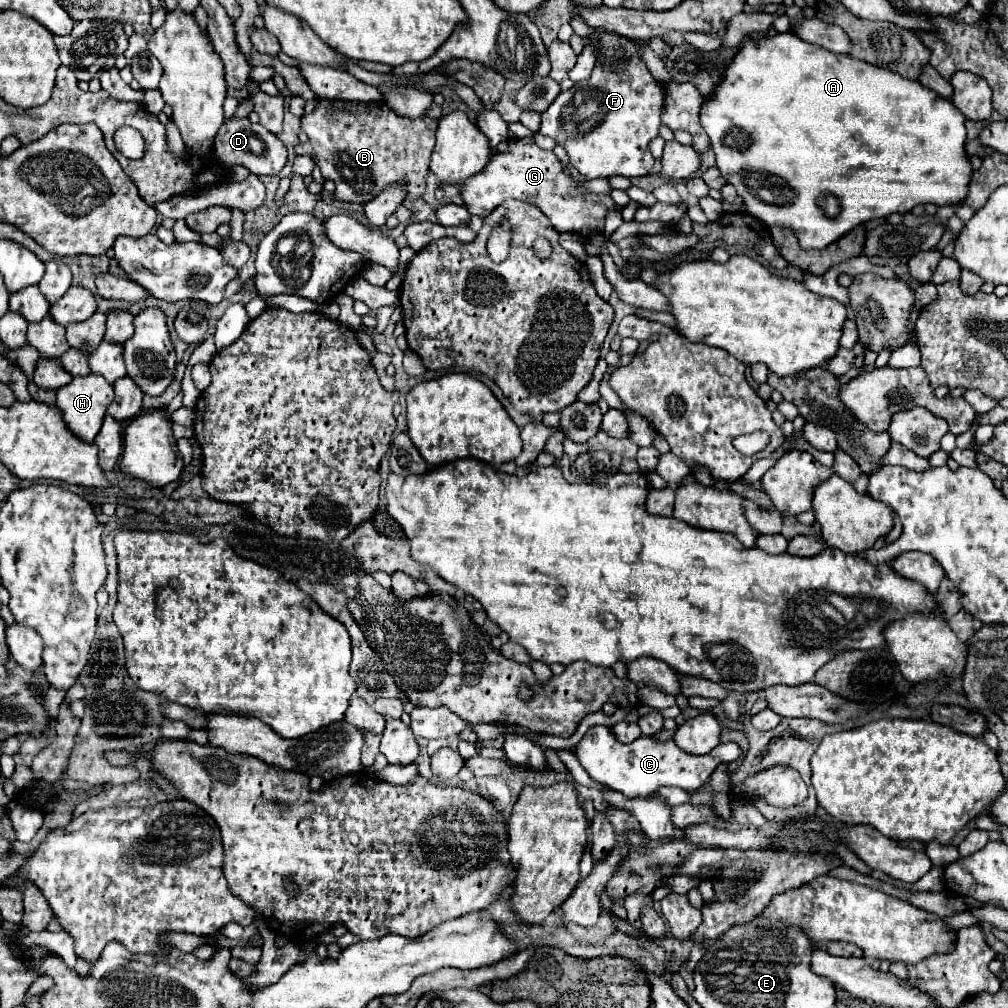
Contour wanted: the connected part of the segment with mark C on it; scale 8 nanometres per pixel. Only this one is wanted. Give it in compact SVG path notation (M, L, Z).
M594 726L582 740L574 746L574 756L590 774L592 780L622 792L626 798L636 796L650 796L658 790L658 786L678 786L686 792L694 792L706 784L718 764L736 760L740 756L740 746L736 742L720 744L706 756L692 756L680 750L672 740L656 742L652 738L640 736L632 744L622 744L614 738L612 728L608 726Z

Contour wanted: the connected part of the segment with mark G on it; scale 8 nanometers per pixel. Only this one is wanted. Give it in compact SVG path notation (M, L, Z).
M518 138L510 140L508 152L494 154L482 174L468 178L462 184L462 198L470 214L484 218L496 206L510 198L526 200L538 206L552 222L558 232L574 232L582 240L590 240L594 236L604 234L604 220L608 212L622 212L608 194L582 194L574 188L570 176L562 172L560 160L552 150L538 148L532 138Z

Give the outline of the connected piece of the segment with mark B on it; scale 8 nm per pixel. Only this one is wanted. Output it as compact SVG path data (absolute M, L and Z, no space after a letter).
M252 50L250 60L254 66L272 66L282 78L292 94L314 102L314 112L302 118L302 130L308 134L308 142L296 146L296 154L312 156L318 164L322 176L336 184L334 198L348 204L366 204L376 198L386 186L394 186L404 178L406 198L420 198L426 190L428 164L434 148L436 120L428 116L422 118L402 118L394 114L384 102L346 102L316 98L308 82L302 78L298 68L290 68L280 60L274 60L258 50Z

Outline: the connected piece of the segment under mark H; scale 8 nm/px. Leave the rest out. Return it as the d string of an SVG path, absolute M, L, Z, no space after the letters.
M88 374L84 378L72 378L70 384L62 386L58 390L58 398L56 398L56 406L62 414L62 420L66 424L66 428L78 436L78 440L84 442L92 442L94 436L100 432L102 426L102 418L106 414L106 408L110 406L110 402L114 400L114 390L112 384L108 384L102 376L98 374Z

